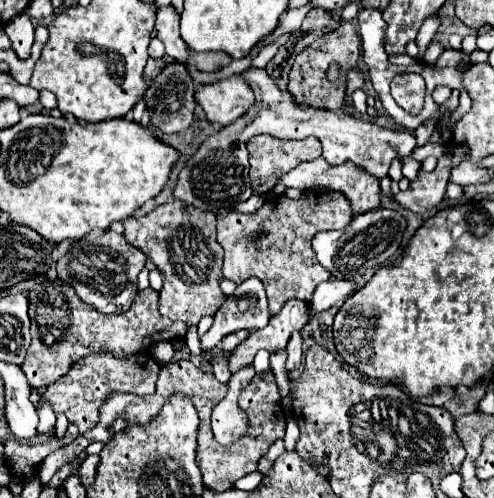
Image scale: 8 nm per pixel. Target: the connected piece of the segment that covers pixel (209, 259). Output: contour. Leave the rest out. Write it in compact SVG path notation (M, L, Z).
M176 199L152 209L144 217L126 219L124 239L144 251L162 273L164 287L160 289L160 313L164 317L180 319L190 327L204 315L214 315L226 301L220 289L224 253L216 241L216 215L212 211L202 211Z

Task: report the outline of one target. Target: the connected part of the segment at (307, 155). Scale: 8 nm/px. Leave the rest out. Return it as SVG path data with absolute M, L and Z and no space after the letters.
M258 135L248 141L248 151L250 151L250 181L252 181L252 195L266 195L274 189L276 181L292 171L298 163L302 161L312 161L322 155L322 145L316 137L308 139L296 139L296 141L280 141L272 135Z

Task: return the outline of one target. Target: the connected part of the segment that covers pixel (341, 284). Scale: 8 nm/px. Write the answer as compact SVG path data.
M330 279L326 283L320 283L310 301L312 311L324 311L330 309L332 305L344 303L356 289L358 289L356 283L350 279Z

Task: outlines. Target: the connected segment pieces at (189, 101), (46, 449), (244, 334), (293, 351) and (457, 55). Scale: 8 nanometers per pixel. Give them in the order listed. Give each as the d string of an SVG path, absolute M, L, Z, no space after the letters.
M168 61L156 75L154 83L150 85L148 93L144 95L146 99L146 107L150 111L150 121L154 127L162 129L164 133L178 133L184 131L194 117L194 107L196 107L196 99L194 99L194 91L196 85L188 73L188 67L184 63L178 61Z
M69 423L64 439L48 439L38 445L30 443L16 443L16 441L4 441L4 455L10 467L10 473L16 477L30 477L38 465L44 461L46 455L56 451L63 445L72 443L79 435L79 430L75 425Z
M236 331L236 333L232 333L230 337L226 337L222 343L220 343L220 347L226 351L226 353L230 353L230 351L234 351L242 341L246 341L248 339L248 331Z
M300 331L292 333L292 337L290 337L290 341L288 341L288 347L286 347L286 351L288 351L286 371L294 371L294 369L300 367L300 363L302 363L302 355L304 355L304 351L302 351L302 343L304 343L304 339L302 339Z
M445 50L444 53L439 57L433 67L438 67L442 69L444 67L457 66L461 60L461 52L458 50Z

